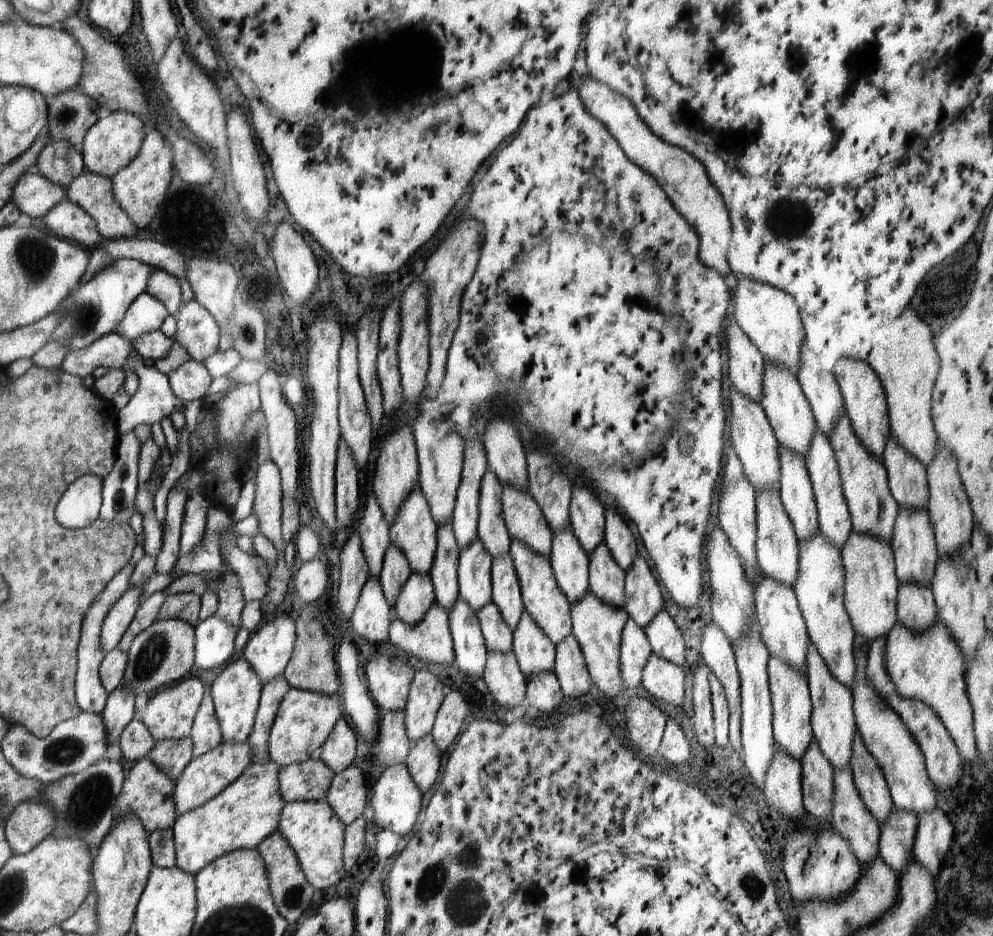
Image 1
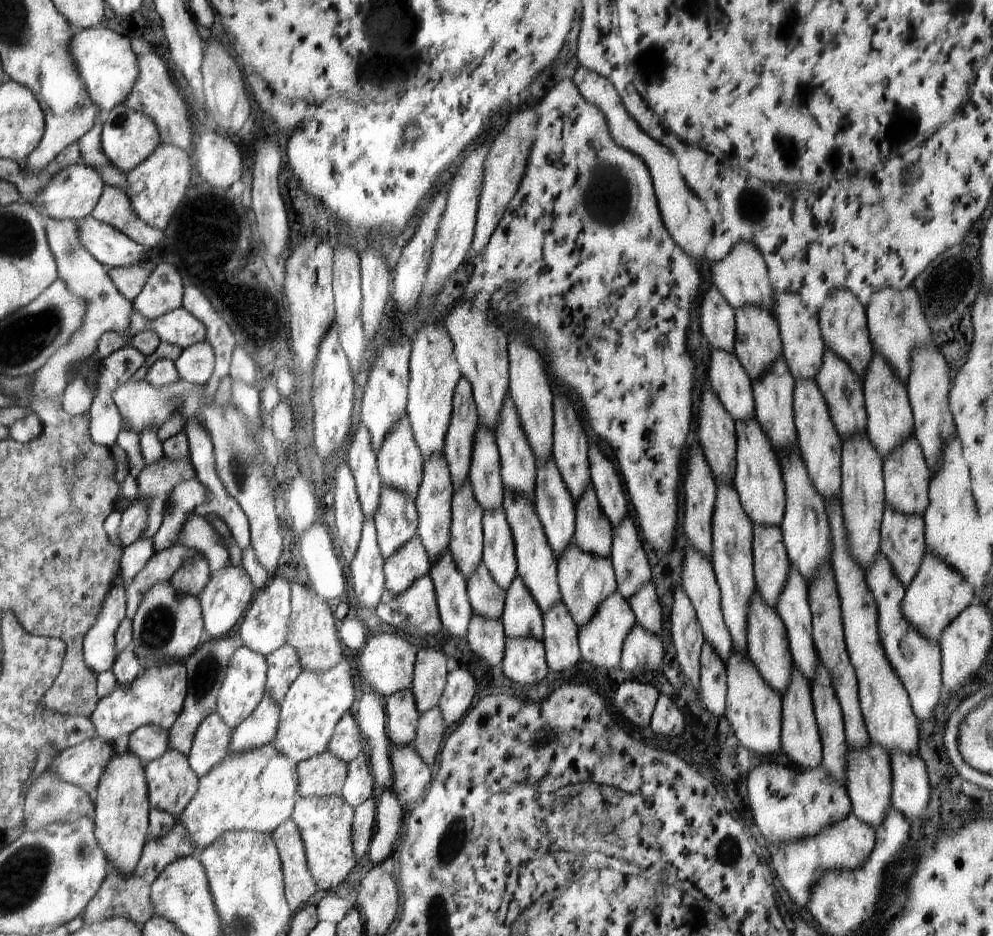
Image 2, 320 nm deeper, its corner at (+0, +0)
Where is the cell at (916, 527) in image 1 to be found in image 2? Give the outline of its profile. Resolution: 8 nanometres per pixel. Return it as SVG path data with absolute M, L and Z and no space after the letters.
M906 438L890 458L886 456L883 460L883 478L884 478L884 500L885 506L888 506L892 512L904 514L904 516L922 517L929 500L929 485L932 478L926 460L922 454L920 446L914 438Z

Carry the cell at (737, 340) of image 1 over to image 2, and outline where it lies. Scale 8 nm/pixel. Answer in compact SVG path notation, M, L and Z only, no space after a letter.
M710 286L700 302L700 328L710 348L734 353L735 310L728 305L716 286Z

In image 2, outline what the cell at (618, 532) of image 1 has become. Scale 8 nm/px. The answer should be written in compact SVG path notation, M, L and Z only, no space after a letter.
M591 443L588 450L588 462L590 462L591 486L594 488L598 504L611 526L618 528L620 522L628 516L628 509L626 496L622 491L616 470L603 452Z

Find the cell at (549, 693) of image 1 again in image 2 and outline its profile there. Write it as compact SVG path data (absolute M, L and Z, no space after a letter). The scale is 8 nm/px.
M506 638L504 675L520 685L539 685L550 670L546 645L534 638Z

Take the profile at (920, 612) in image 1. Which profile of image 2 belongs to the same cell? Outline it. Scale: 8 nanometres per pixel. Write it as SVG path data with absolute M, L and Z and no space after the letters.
M885 506L880 530L880 551L890 562L894 578L908 588L926 556L922 517L904 516Z

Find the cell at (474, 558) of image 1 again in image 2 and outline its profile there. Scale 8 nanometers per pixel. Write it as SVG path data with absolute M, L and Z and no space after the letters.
M466 478L455 488L452 498L452 522L449 550L458 572L466 580L476 574L483 564L483 525L485 512L474 498L472 486Z

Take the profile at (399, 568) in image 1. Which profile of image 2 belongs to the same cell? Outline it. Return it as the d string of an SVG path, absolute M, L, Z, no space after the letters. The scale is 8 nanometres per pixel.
M383 488L380 503L374 523L380 554L388 560L417 536L418 514L415 498L398 490Z

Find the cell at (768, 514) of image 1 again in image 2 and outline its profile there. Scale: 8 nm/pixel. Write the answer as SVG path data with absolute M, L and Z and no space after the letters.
M755 419L746 424L744 422L735 424L737 442L733 488L738 494L744 513L753 526L781 527L786 510L787 493L778 454Z

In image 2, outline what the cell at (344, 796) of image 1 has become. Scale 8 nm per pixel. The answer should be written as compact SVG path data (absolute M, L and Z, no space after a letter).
M361 753L348 764L348 777L346 778L341 797L355 810L362 802L372 797L374 780L371 774L369 758Z

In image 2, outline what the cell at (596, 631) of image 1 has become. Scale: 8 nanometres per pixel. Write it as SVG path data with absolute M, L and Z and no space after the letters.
M570 544L570 550L557 560L558 587L561 602L566 606L570 617L578 628L586 628L597 613L598 606L606 602L618 590L612 562L608 558L586 554L578 546Z

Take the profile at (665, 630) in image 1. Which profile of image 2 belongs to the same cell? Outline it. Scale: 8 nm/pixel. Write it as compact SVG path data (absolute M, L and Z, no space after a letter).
M646 582L646 586L642 586L642 590L638 590L638 594L634 594L634 598L630 598L628 602L636 624L646 632L658 635L664 626L664 616L660 611L654 584Z

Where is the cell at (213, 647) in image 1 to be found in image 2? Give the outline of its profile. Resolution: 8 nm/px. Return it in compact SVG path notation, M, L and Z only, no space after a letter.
M230 563L211 576L205 590L199 596L205 616L206 640L226 638L226 634L230 634L234 624L238 622L238 616L248 612L252 598L254 598L253 582L244 567L233 566Z

